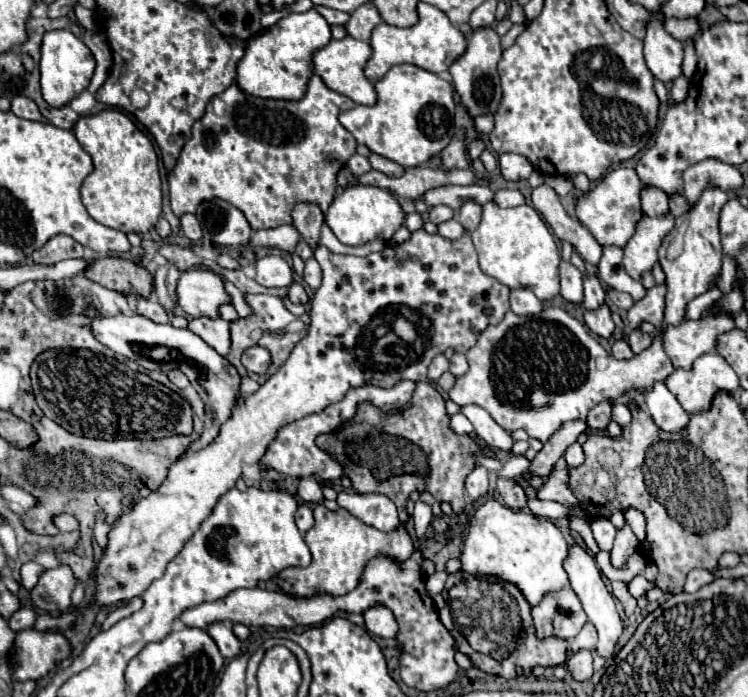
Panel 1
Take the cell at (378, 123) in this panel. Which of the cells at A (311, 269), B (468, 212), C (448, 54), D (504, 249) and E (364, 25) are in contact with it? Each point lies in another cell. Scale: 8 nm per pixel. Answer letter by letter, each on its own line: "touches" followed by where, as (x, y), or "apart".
A: apart
B: apart
C: touches (407, 63)
D: apart
E: apart

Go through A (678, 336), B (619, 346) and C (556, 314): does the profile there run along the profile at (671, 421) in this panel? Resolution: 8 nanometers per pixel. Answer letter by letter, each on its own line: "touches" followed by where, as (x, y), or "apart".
A: apart
B: apart
C: touches (653, 384)

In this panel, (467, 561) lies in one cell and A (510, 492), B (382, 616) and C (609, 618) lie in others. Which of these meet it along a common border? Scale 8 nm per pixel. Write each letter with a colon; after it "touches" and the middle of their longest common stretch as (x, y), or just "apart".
A: touches (510, 507)
B: apart
C: touches (565, 568)

